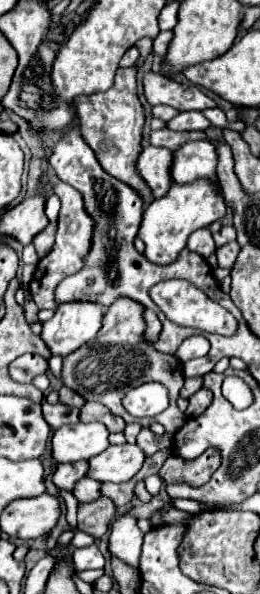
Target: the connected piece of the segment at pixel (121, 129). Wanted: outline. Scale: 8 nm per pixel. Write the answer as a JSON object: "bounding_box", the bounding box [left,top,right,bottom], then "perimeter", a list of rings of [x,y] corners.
{"bounding_box":[74,68,154,204],"perimeter":[[[118,68],[116,82],[108,92],[92,94],[92,96],[76,96],[74,98],[74,110],[80,126],[84,128],[84,140],[94,150],[100,166],[110,174],[122,180],[124,184],[130,184],[142,196],[146,204],[154,200],[150,188],[146,188],[144,180],[138,176],[136,158],[142,152],[142,128],[144,128],[144,108],[138,100],[136,92],[136,72],[138,68]]]}

